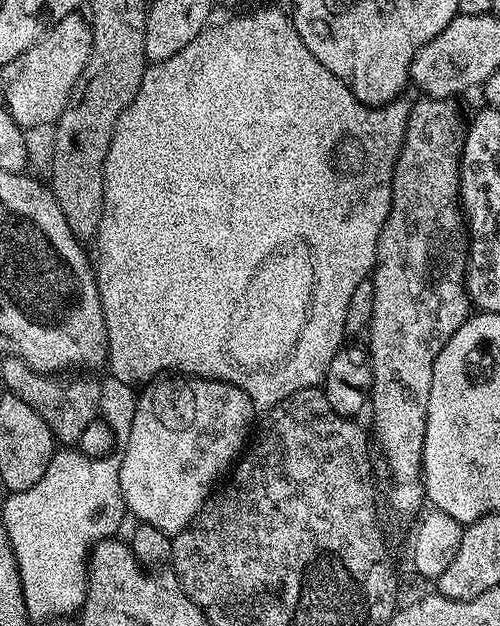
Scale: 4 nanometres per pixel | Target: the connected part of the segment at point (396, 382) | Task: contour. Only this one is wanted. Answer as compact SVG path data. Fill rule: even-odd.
M418 98L418 101L413 101L410 109L410 117L406 123L406 133L402 139L402 148L398 152L398 160L394 163L394 182L392 184L392 202L388 210L388 218L384 222L384 226L380 230L380 238L378 239L378 249L376 250L376 258L374 259L374 271L372 279L374 282L374 293L372 294L372 318L368 329L368 337L370 336L370 344L368 343L368 355L370 365L374 371L374 386L368 401L369 407L374 407L374 432L372 428L372 436L378 439L378 448L382 451L382 456L386 459L386 468L390 471L390 500L394 503L394 512L398 516L414 516L417 517L424 508L424 493L422 491L422 454L424 452L424 430L426 429L426 407L428 406L428 390L432 390L432 366L436 362L436 354L440 354L440 350L444 350L444 346L448 342L448 338L452 338L452 334L456 334L456 330L460 330L462 323L466 321L472 314L472 305L470 303L470 295L466 293L466 258L468 255L468 229L466 221L462 214L462 205L458 199L458 162L462 150L462 142L464 139L464 120L462 124L462 116L458 113L458 108L453 99L435 100L433 98Z

